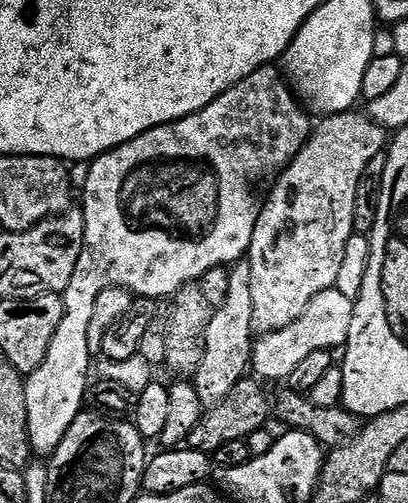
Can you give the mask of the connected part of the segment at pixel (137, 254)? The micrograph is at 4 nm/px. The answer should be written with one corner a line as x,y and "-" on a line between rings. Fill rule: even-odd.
269,64
253,71
253,75
249,75
244,81
237,83
217,99
213,99
213,103
206,105
201,112
145,131
141,135
137,135
137,139
124,145
118,145
116,149
110,149
109,152
103,153
90,162
91,170
88,171
87,178
83,181
83,202
81,202
85,219
85,243
81,251
81,259
77,259
77,271
73,271
73,279
69,279
69,287
61,294
65,315
61,315
61,327
57,327
57,335
53,335
53,343
49,343
49,355
45,355
45,363
41,363
41,367
37,367
37,371
33,371
26,378
25,407
29,407
29,439
31,440
32,454
50,455
54,453
55,448
61,443
61,439
65,439
65,431
69,431
73,419
77,419
77,415
84,412
85,398
89,393
87,376
90,375
91,369
93,373
93,361
91,365
93,351
89,347
89,323
93,319
93,307
97,303
97,295
101,295
101,291
109,291
109,287
121,287
127,289
136,298
160,299
159,297
164,297
164,299
170,299
187,285
198,282
211,268
230,267
235,262
244,260
251,247
255,220
259,218
259,209
257,201
255,205
255,193
251,190
251,181
259,181
262,177
269,176
270,173
275,175
286,169
289,162
303,150
312,132
313,121
307,110
300,106
282,72
274,64

